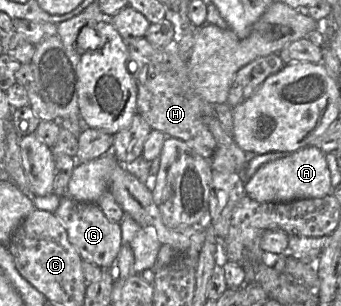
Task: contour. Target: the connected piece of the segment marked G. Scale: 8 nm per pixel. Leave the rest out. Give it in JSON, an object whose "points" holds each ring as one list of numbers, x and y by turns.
{"points":[[60,196,60,204,54,214,65,227,70,243,84,261,102,269,111,269,122,245,120,222,109,220,95,203,80,202,70,196]]}

